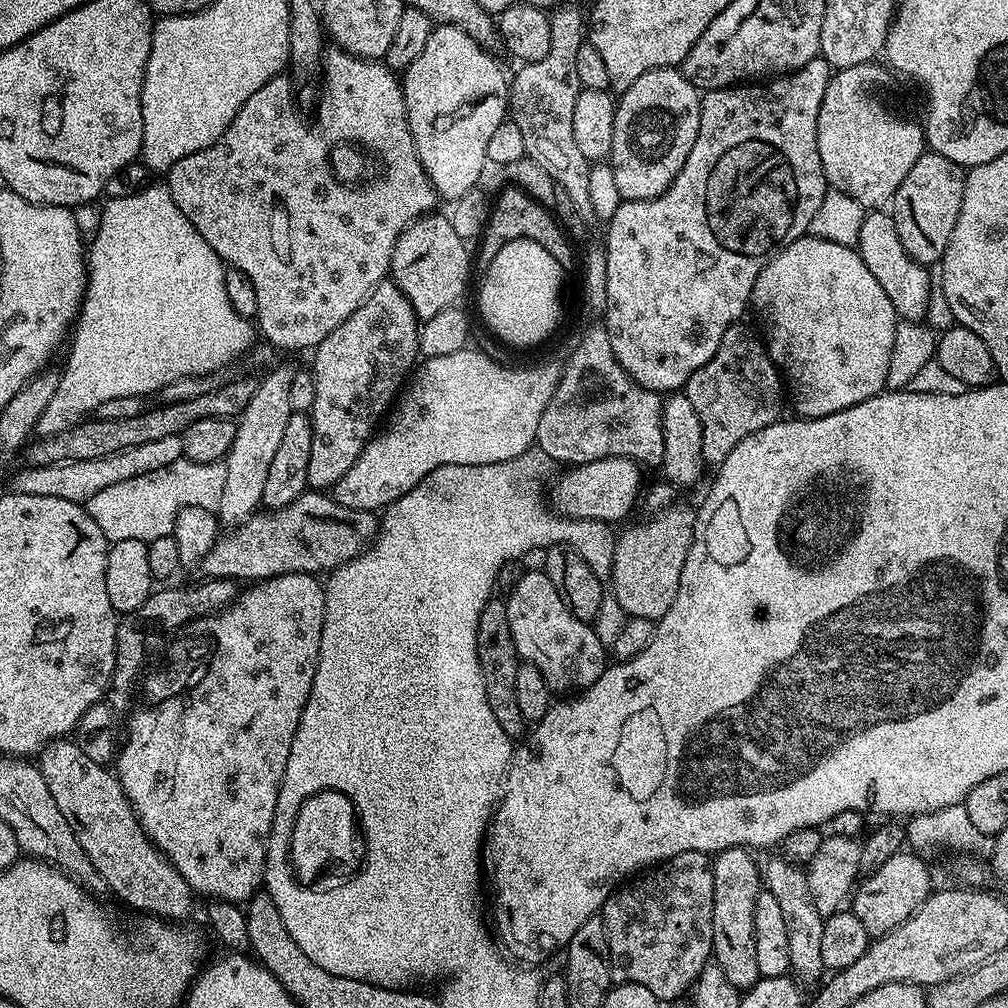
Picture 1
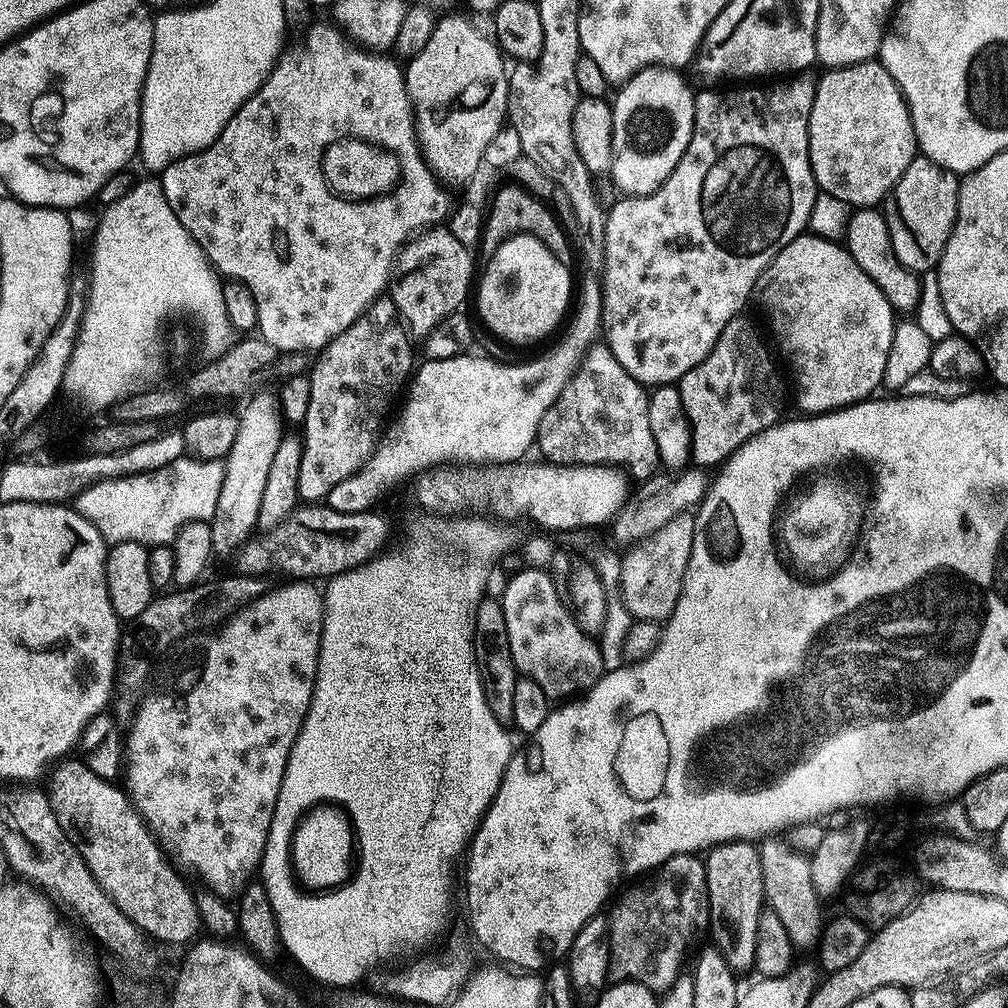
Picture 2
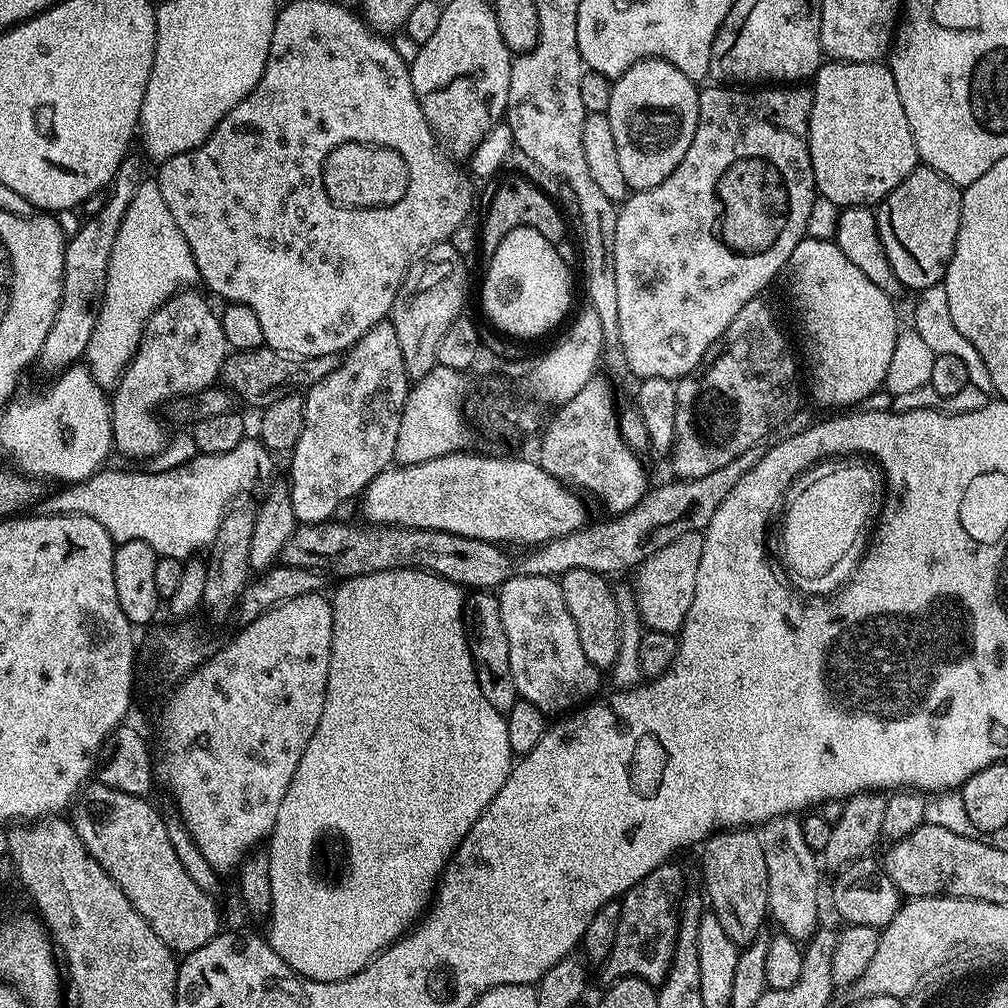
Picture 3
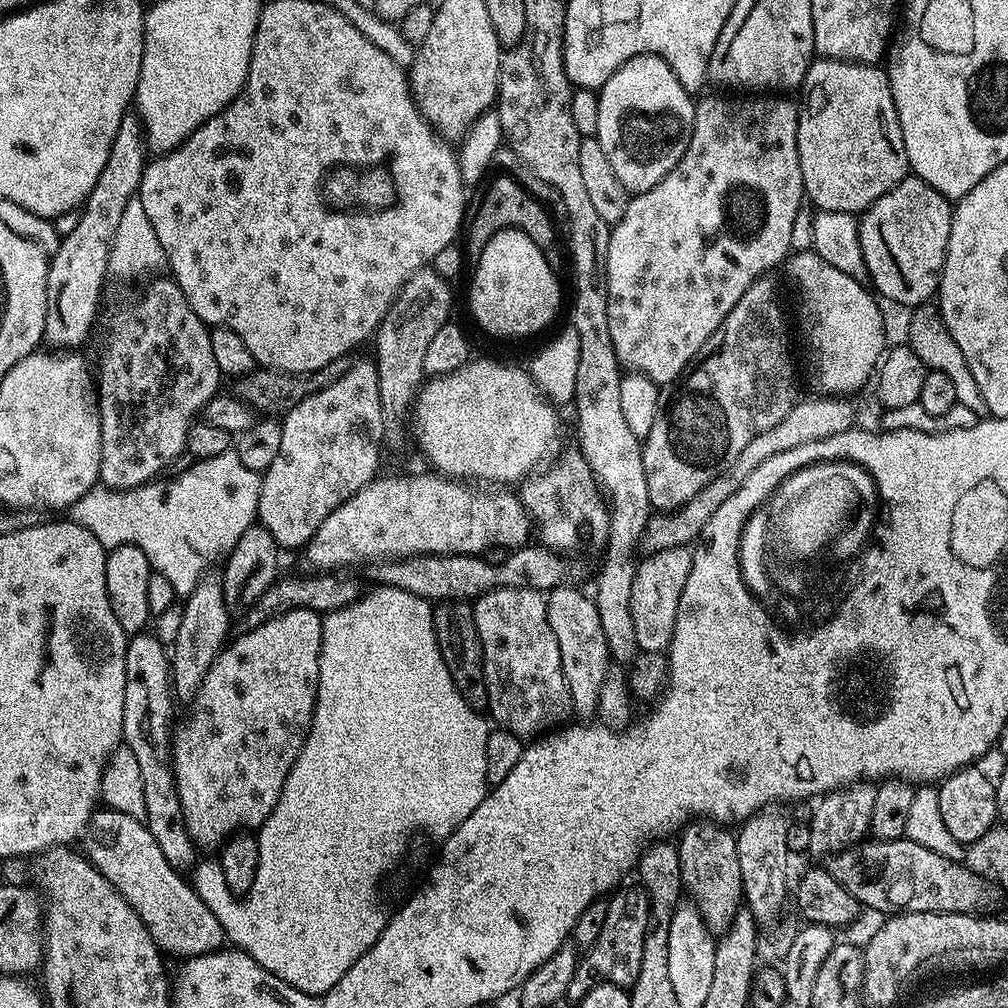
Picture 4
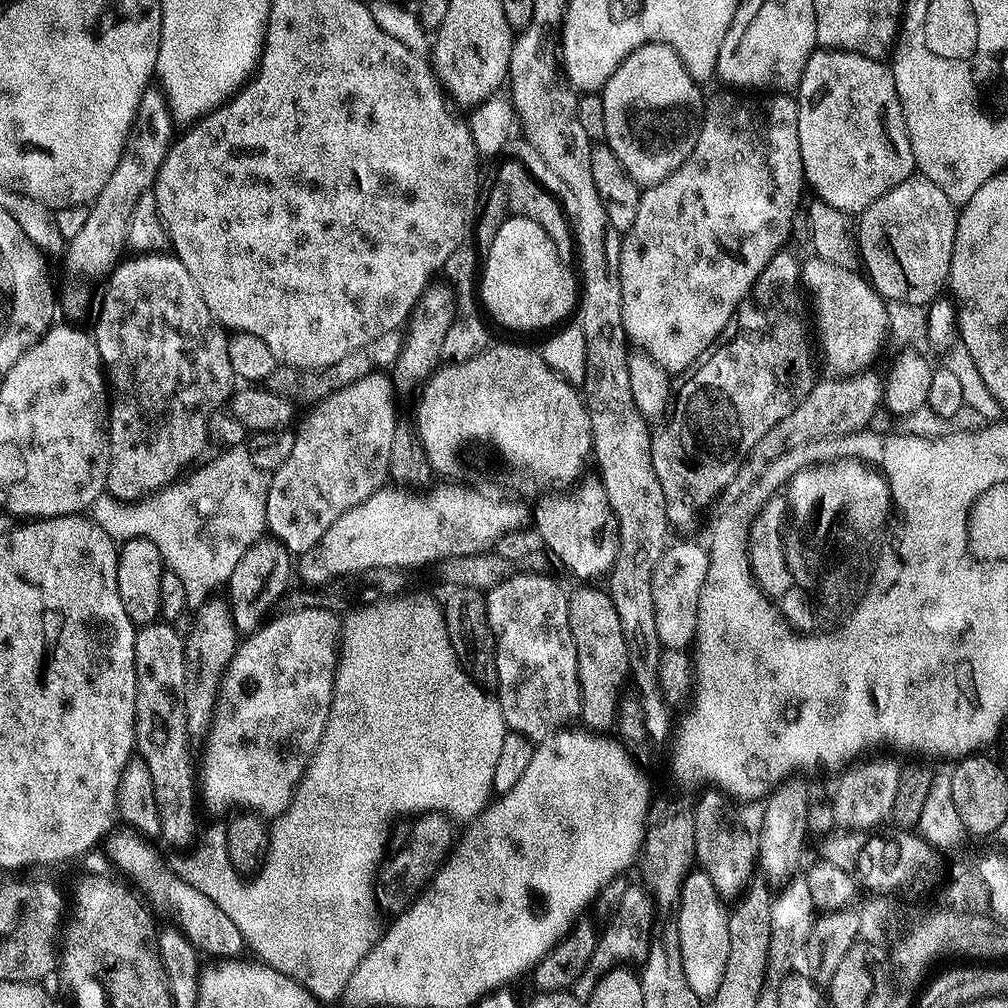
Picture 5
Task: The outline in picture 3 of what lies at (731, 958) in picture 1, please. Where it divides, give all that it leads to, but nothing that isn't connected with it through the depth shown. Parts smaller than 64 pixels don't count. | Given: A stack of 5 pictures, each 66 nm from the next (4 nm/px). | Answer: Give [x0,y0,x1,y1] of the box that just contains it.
[703,827,769,946]

